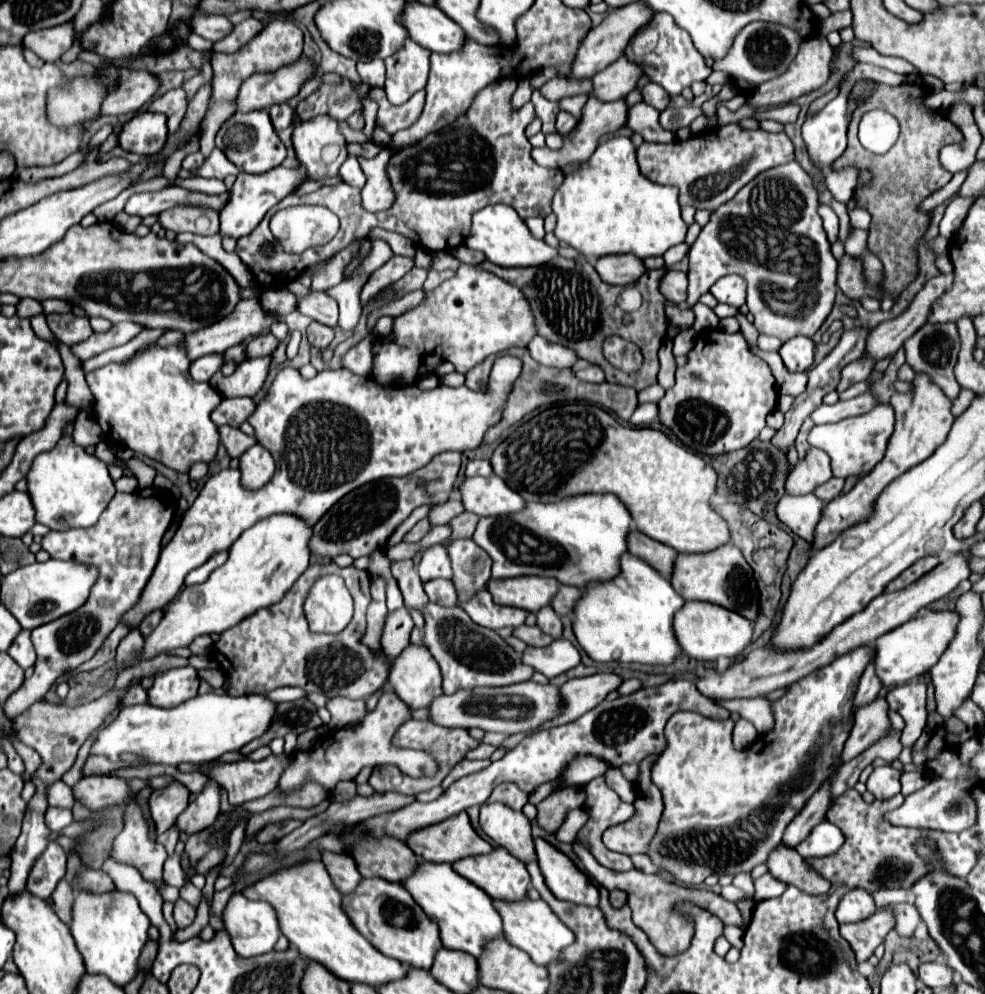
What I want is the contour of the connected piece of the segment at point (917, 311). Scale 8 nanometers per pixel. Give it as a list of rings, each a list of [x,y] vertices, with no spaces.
[[[939,274],[937,278],[927,282],[927,286],[915,296],[911,306],[901,316],[879,324],[869,334],[865,358],[883,360],[883,358],[893,356],[903,346],[903,342],[909,336],[913,336],[913,332],[917,332],[921,324],[925,324],[933,302],[951,288],[951,282],[953,282],[953,274]]]

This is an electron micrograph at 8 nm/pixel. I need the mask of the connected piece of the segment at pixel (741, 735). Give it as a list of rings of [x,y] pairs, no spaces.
[[[741,718],[735,724],[735,730],[733,730],[733,744],[735,744],[737,750],[745,750],[745,748],[749,748],[755,742],[757,736],[759,736],[759,732],[755,730],[755,726]]]

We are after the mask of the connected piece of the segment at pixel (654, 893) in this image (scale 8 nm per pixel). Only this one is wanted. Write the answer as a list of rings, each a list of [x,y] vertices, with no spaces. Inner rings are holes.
[[[587,868],[585,870],[591,870],[589,874],[599,882],[603,884],[607,890],[613,890],[613,888],[619,888],[623,892],[627,892],[627,904],[631,906],[631,912],[633,912],[633,922],[649,936],[651,944],[657,948],[657,952],[661,952],[663,956],[677,956],[681,952],[685,952],[689,948],[691,939],[694,934],[693,920],[689,916],[677,912],[677,904],[681,900],[689,900],[691,904],[697,904],[699,908],[705,908],[709,910],[709,914],[717,916],[723,926],[737,926],[737,928],[745,928],[743,920],[741,920],[741,912],[735,904],[723,900],[719,894],[713,894],[709,892],[707,888],[705,890],[697,890],[697,888],[687,888],[687,886],[681,886],[681,884],[675,884],[675,882],[665,882],[661,876],[653,876],[653,874],[645,874],[641,870],[631,870],[631,872],[593,872],[593,868]]]

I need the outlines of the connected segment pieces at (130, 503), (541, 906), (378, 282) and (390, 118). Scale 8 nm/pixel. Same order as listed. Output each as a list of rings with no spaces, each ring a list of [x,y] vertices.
[[[149,486],[131,494],[117,492],[95,526],[85,530],[49,532],[43,538],[41,548],[51,558],[73,558],[81,564],[95,566],[99,568],[99,580],[93,586],[85,606],[45,626],[37,626],[31,632],[31,640],[37,650],[35,672],[21,684],[21,688],[17,688],[17,694],[5,700],[3,712],[7,718],[19,716],[37,700],[43,700],[47,690],[63,672],[87,662],[101,648],[103,640],[117,626],[121,614],[127,612],[139,600],[147,580],[151,578],[151,572],[159,560],[161,538],[169,528],[175,512],[177,500],[167,490]]]
[[[493,900],[493,906],[497,908],[503,928],[505,928],[505,940],[511,946],[521,948],[531,956],[535,964],[549,964],[559,958],[561,948],[573,944],[573,932],[551,912],[551,908],[543,900],[521,900],[521,904],[505,904],[501,900]]]
[[[393,254],[387,264],[383,264],[379,270],[375,270],[375,272],[369,276],[369,280],[367,280],[367,284],[363,286],[363,292],[361,292],[361,302],[371,300],[371,298],[373,298],[379,290],[383,290],[385,286],[401,280],[411,268],[413,268],[413,260],[411,260],[411,258]]]
[[[371,88],[369,96],[373,100],[379,102],[379,112],[377,112],[377,122],[383,124],[383,128],[391,134],[409,128],[411,124],[417,122],[417,116],[421,116],[423,112],[423,104],[425,104],[425,90],[419,90],[411,100],[407,100],[401,106],[393,106],[383,88]]]

